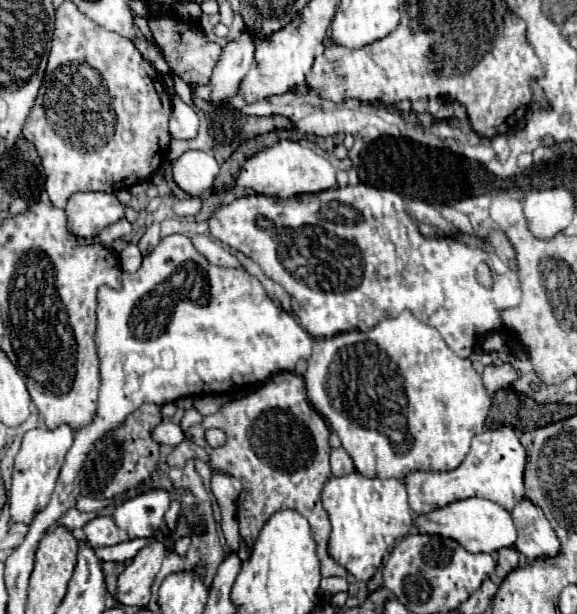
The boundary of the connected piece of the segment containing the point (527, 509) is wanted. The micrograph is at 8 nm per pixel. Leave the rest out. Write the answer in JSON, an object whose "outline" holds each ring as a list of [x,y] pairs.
{"outline":[[[523,500],[513,508],[515,526],[519,530],[519,538],[515,542],[515,548],[525,554],[529,560],[537,558],[555,558],[561,550],[561,542],[549,524],[549,520],[543,516],[543,510],[535,504]]]}

